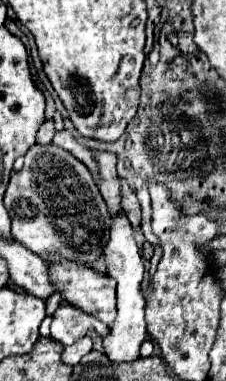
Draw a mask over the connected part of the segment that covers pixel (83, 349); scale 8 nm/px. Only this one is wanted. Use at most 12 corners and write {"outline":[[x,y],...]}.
{"outline":[[82,337],[66,347],[62,361],[78,365],[92,351],[92,339]]}

